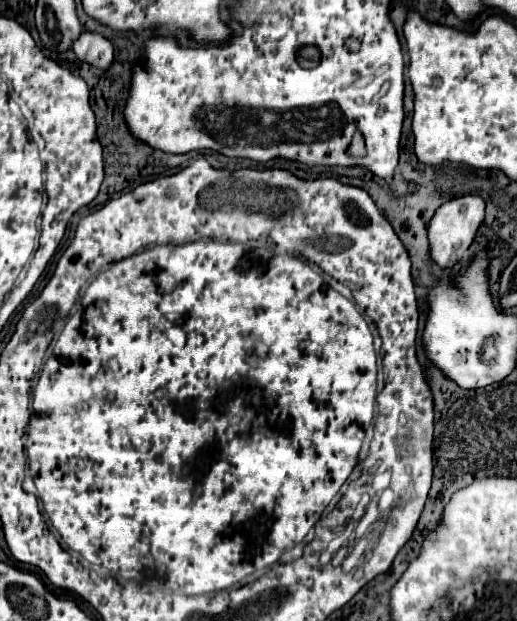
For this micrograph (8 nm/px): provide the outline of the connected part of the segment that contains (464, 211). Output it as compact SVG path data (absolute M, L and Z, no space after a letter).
M460 196L460 198L452 198L448 202L444 202L436 214L432 216L432 220L428 222L428 242L430 242L430 258L442 268L442 270L450 270L454 264L458 264L462 260L462 256L468 252L468 248L472 246L476 232L480 230L484 222L484 200L480 196Z

